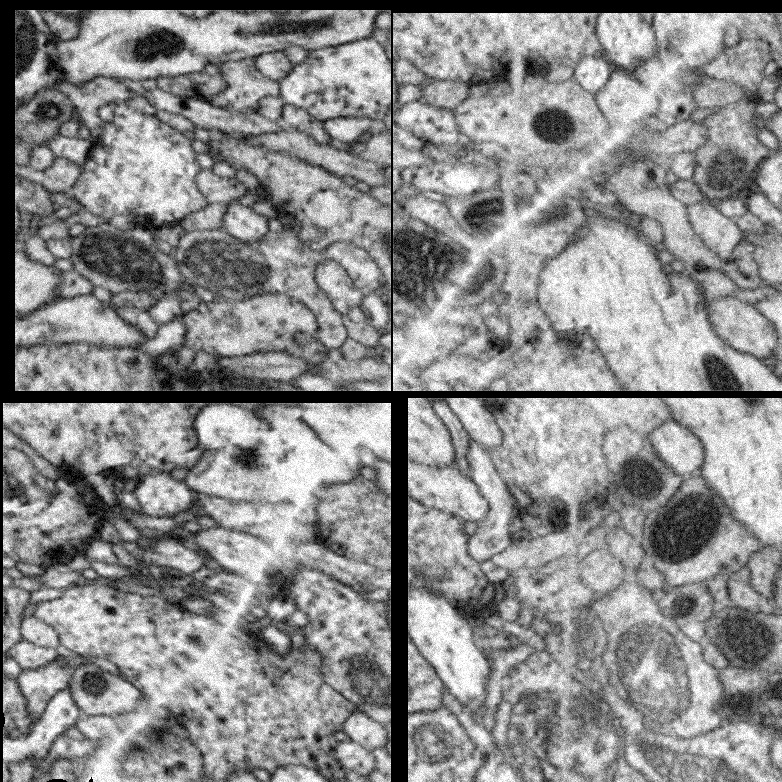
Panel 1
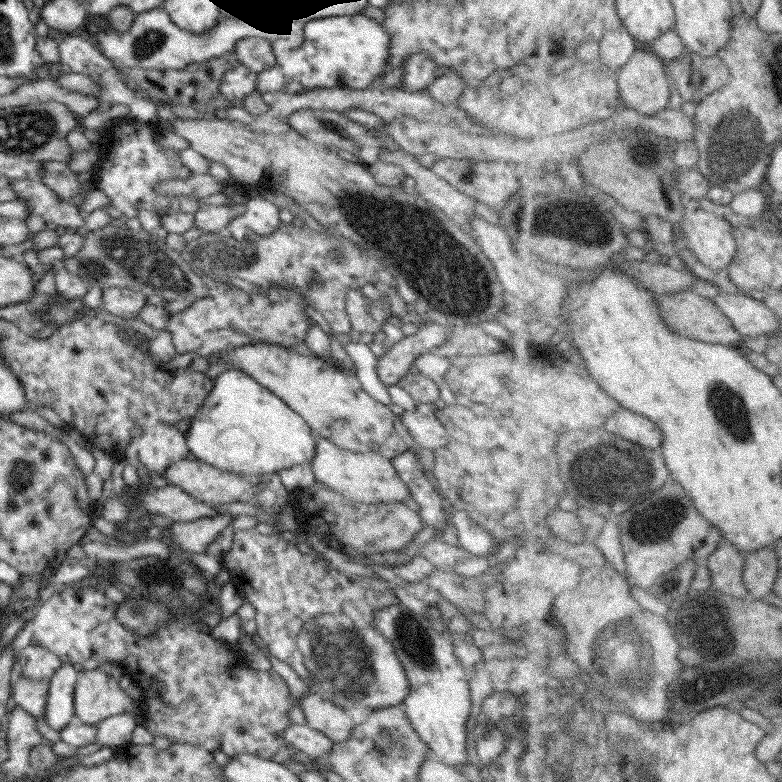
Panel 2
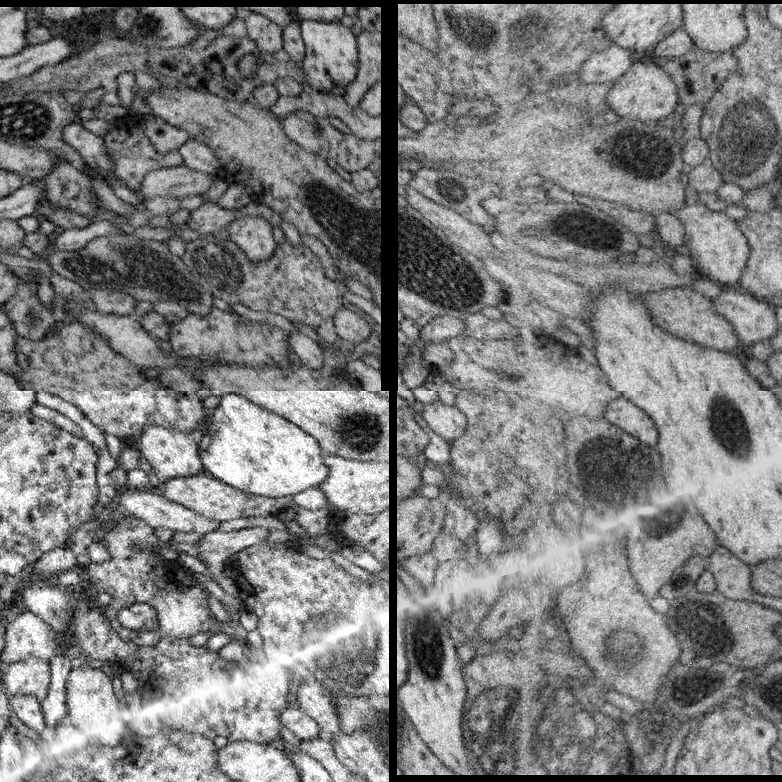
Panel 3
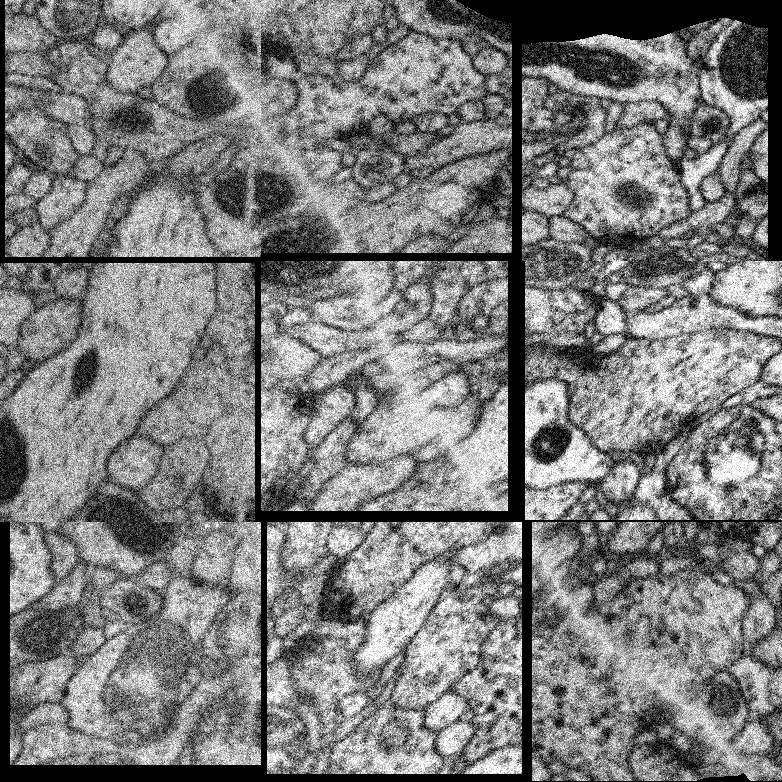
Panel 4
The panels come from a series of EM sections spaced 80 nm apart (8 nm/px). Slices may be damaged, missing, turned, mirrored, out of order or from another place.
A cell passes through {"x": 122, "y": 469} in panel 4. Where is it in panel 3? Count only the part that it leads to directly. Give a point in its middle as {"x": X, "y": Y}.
{"x": 625, "y": 416}

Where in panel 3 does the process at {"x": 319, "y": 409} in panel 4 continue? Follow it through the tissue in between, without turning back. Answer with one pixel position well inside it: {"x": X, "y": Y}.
{"x": 444, "y": 420}

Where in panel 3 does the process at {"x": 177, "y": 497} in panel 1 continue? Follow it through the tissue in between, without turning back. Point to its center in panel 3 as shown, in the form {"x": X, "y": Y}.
{"x": 171, "y": 454}

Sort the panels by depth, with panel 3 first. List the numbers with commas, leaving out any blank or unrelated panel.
3, 2, 1, 4

